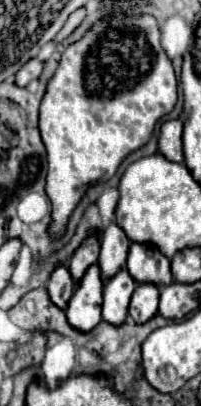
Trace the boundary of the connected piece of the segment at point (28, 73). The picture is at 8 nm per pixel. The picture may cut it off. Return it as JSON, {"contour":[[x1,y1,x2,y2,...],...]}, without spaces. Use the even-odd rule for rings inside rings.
{"contour":[[33,59,33,61,29,61,29,63,25,63,19,71,17,71,17,85,21,85,21,87,25,87,29,81,33,81,33,79,37,79,41,75,41,61,37,61,37,59]]}

